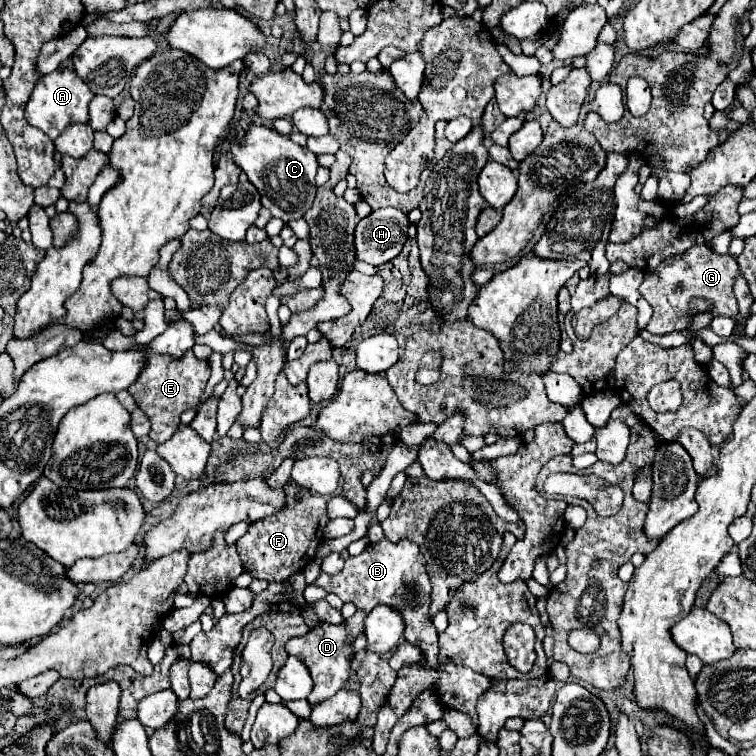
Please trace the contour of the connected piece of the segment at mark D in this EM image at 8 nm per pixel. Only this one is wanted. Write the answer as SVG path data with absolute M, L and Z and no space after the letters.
M355 613L351 619L343 621L341 625L331 625L331 623L319 623L315 629L311 629L307 635L301 637L291 637L285 645L285 651L289 655L299 657L307 667L313 677L313 691L307 701L311 705L331 697L339 689L345 687L349 675L351 675L351 659L353 659L353 643L359 635L365 631L365 613Z

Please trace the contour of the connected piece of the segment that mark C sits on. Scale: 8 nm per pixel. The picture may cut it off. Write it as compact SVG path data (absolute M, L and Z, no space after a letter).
M255 125L245 133L243 147L237 147L235 141L231 143L231 153L235 157L235 163L259 189L261 203L271 211L273 217L279 217L283 221L301 219L305 211L313 205L317 195L317 155L311 153L307 147L293 143L289 137L275 133L265 125Z

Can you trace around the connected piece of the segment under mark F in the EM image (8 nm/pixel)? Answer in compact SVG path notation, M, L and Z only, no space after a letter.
M289 481L283 491L287 499L285 507L271 517L255 521L237 541L245 571L249 571L255 579L285 581L295 569L305 567L315 557L315 549L323 539L323 529L327 525L325 499L313 495L309 489L303 489L295 481Z

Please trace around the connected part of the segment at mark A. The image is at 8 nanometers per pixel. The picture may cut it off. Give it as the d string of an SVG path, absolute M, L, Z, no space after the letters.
M71 67L65 71L53 71L45 75L43 81L39 81L39 85L33 89L25 107L25 119L29 125L41 129L49 139L57 139L69 125L89 121L89 103L93 97L95 93Z

